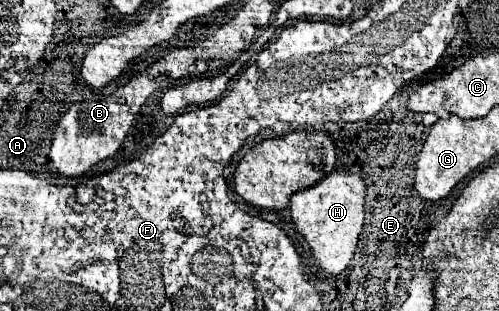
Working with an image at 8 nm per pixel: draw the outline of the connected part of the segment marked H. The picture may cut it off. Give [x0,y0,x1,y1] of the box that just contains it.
[290,170,366,268]

